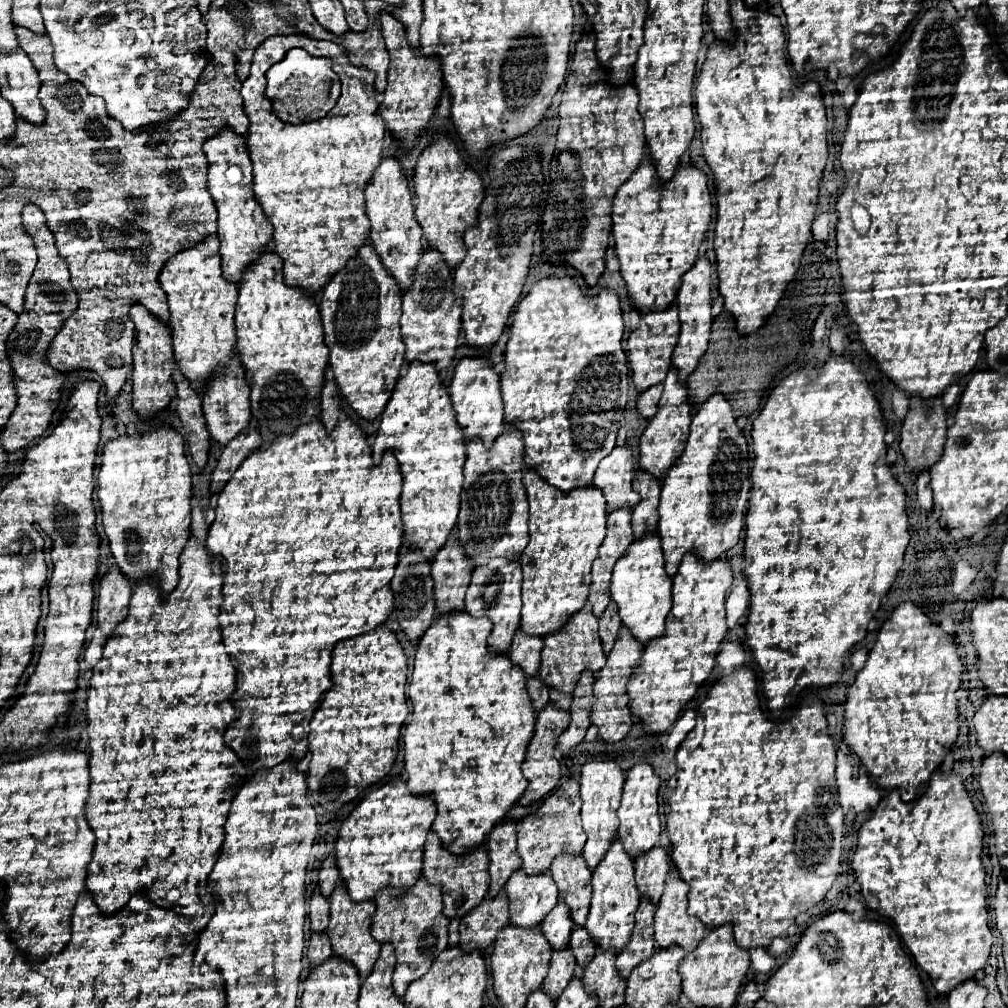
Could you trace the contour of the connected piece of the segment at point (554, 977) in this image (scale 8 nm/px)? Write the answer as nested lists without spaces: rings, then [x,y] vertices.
[[[564,947],[562,951],[552,953],[550,969],[548,969],[548,975],[542,985],[546,989],[546,993],[550,993],[552,999],[556,999],[564,991],[566,983],[570,981],[570,975],[574,975],[574,969],[576,969],[576,959],[574,959],[570,947]]]

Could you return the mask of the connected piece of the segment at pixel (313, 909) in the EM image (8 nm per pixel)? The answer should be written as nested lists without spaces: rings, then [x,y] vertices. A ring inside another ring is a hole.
[[[314,889],[310,897],[310,929],[312,931],[326,931],[328,929],[328,899]]]

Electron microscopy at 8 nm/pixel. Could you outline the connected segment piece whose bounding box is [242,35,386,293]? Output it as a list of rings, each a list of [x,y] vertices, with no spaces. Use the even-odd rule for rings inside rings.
[[[274,35],[260,43],[254,51],[252,67],[248,79],[242,83],[244,97],[244,113],[250,119],[246,145],[252,159],[252,175],[254,175],[254,193],[256,201],[262,205],[266,217],[274,225],[274,251],[284,259],[284,283],[292,287],[310,289],[316,293],[322,289],[334,273],[338,273],[350,257],[356,255],[356,249],[368,241],[368,217],[364,205],[364,185],[370,179],[370,171],[382,159],[384,131],[386,125],[378,115],[378,99],[374,89],[374,71],[366,67],[356,67],[348,61],[348,51],[332,41],[318,41],[308,35]],[[292,47],[302,47],[310,55],[328,57],[332,61],[334,71],[338,71],[342,81],[342,95],[334,109],[318,121],[302,123],[298,127],[282,123],[268,107],[268,99],[264,95],[266,71],[270,65],[278,63],[278,59]]]

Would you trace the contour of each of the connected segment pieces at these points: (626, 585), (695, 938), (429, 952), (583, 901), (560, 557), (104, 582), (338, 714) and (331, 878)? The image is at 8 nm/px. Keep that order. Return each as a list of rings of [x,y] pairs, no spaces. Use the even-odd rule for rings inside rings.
[[[646,531],[640,539],[634,539],[628,551],[616,561],[612,571],[612,601],[618,605],[622,625],[626,625],[640,643],[648,643],[654,635],[662,635],[664,619],[672,603],[672,577],[666,573],[662,539],[656,531]]]
[[[670,875],[654,917],[654,937],[658,945],[668,947],[676,943],[684,947],[684,951],[692,951],[704,935],[706,927],[688,913],[688,883],[678,875]]]
[[[420,877],[410,889],[398,891],[394,887],[382,887],[376,893],[376,915],[372,921],[372,935],[376,941],[392,941],[396,947],[396,969],[392,987],[398,997],[404,995],[410,981],[422,977],[432,961],[448,947],[448,919],[442,913],[442,887],[428,883]]]
[[[564,851],[554,859],[550,871],[558,885],[560,897],[564,897],[564,901],[570,907],[572,921],[576,925],[584,925],[592,899],[592,887],[590,887],[592,871],[588,869],[586,859],[582,859],[582,853],[572,855]]]
[[[524,469],[522,483],[530,503],[530,541],[520,557],[524,573],[520,627],[526,633],[544,637],[558,631],[570,613],[584,607],[592,561],[598,557],[598,547],[606,535],[606,499],[594,485],[562,493],[532,469]]]
[[[110,565],[100,579],[100,591],[96,603],[98,625],[104,637],[108,637],[112,629],[126,619],[130,595],[132,595],[132,581],[118,567]]]
[[[384,625],[376,627],[374,631],[362,633],[352,639],[340,641],[332,651],[332,689],[324,693],[320,707],[316,709],[310,721],[310,735],[308,745],[312,751],[310,771],[308,771],[308,787],[310,799],[328,811],[340,809],[344,803],[358,797],[362,789],[372,783],[378,783],[384,775],[388,775],[396,753],[398,753],[398,739],[402,723],[408,717],[408,703],[406,703],[406,681],[408,681],[408,663],[396,633],[386,629]]]
[[[332,853],[332,855],[328,855],[328,857],[324,859],[322,869],[320,869],[320,873],[318,873],[318,885],[320,885],[320,889],[322,889],[322,893],[324,893],[326,897],[330,897],[330,893],[332,893],[332,889],[336,887],[338,879],[340,879],[340,873],[338,873],[338,869],[336,869],[336,857],[334,857],[334,853]]]

